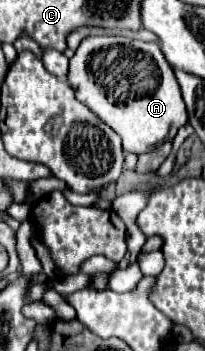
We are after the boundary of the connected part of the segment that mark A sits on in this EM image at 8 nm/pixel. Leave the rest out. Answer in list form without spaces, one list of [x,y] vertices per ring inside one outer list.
[[[88,36],[80,42],[76,54],[70,58],[68,84],[74,88],[74,94],[82,104],[86,104],[98,118],[116,130],[116,134],[122,138],[124,152],[148,152],[150,148],[172,140],[178,128],[188,124],[186,104],[182,100],[178,80],[156,42],[132,40],[126,36]]]

